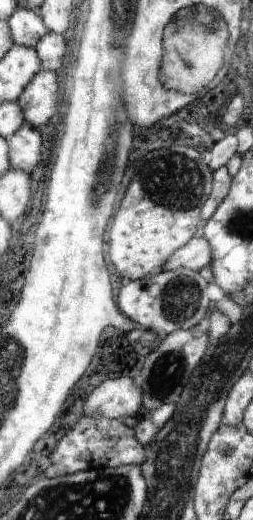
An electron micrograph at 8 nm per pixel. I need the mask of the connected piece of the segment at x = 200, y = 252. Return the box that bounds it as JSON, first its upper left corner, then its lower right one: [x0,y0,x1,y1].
[165,234,213,270]

